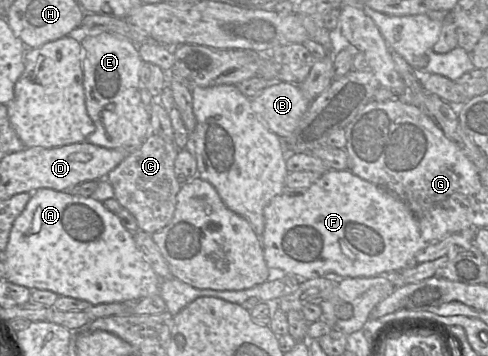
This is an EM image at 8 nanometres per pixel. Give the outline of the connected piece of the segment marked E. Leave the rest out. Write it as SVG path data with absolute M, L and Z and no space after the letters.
M107 32L86 35L80 44L85 105L95 125L95 131L85 141L108 149L124 150L129 153L135 151L151 134L149 109L143 105L140 96L139 71L142 59L137 50L138 46L124 37L117 37Z

